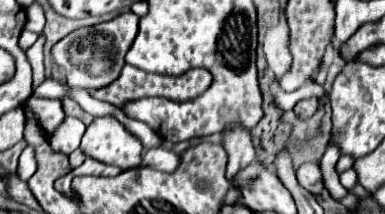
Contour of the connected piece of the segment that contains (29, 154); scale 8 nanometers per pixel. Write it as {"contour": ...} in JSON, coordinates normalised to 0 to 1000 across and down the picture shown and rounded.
{"contour":[[[70,678],[49,734],[42,813],[60,846],[73,846],[96,794],[91,706],[83,682]]]}

